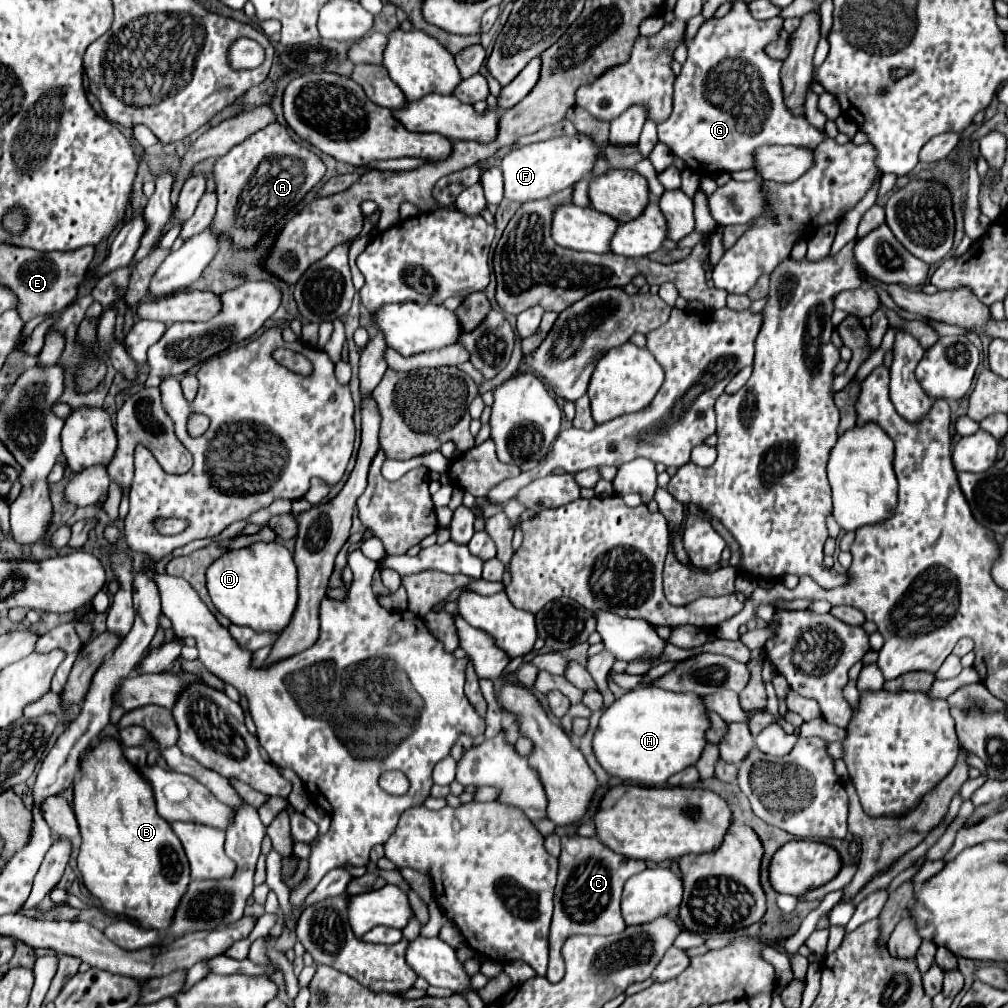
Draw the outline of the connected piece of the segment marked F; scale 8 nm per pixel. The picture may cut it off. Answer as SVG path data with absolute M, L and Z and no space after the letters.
M585 135L553 137L541 143L531 143L521 149L515 149L507 153L501 161L503 179L505 179L505 199L517 203L547 199L553 193L559 193L565 187L587 177L593 169L595 157L597 157L597 147Z

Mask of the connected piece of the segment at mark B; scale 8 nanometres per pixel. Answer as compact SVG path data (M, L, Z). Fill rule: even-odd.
M103 737L95 747L83 753L81 761L79 779L73 785L73 811L83 839L77 855L83 883L101 901L103 909L137 919L143 927L165 927L189 883L189 863L181 841L171 825L157 813L151 783L129 759L125 759L119 739Z

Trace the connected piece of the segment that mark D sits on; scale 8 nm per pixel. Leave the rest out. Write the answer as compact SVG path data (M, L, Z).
M257 541L243 549L233 549L215 559L207 569L207 591L211 595L213 605L231 621L237 625L249 625L255 631L283 631L293 615L295 603L297 603L297 569L293 563L293 555L287 547L283 547L279 541Z

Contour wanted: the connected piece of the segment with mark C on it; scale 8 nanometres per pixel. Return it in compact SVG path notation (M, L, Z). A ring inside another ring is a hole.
M561 837L559 877L555 887L555 913L549 933L549 969L547 979L559 981L565 973L561 959L563 939L571 935L613 935L625 931L625 921L619 911L623 883L645 869L645 861L629 859L599 843L597 837Z

